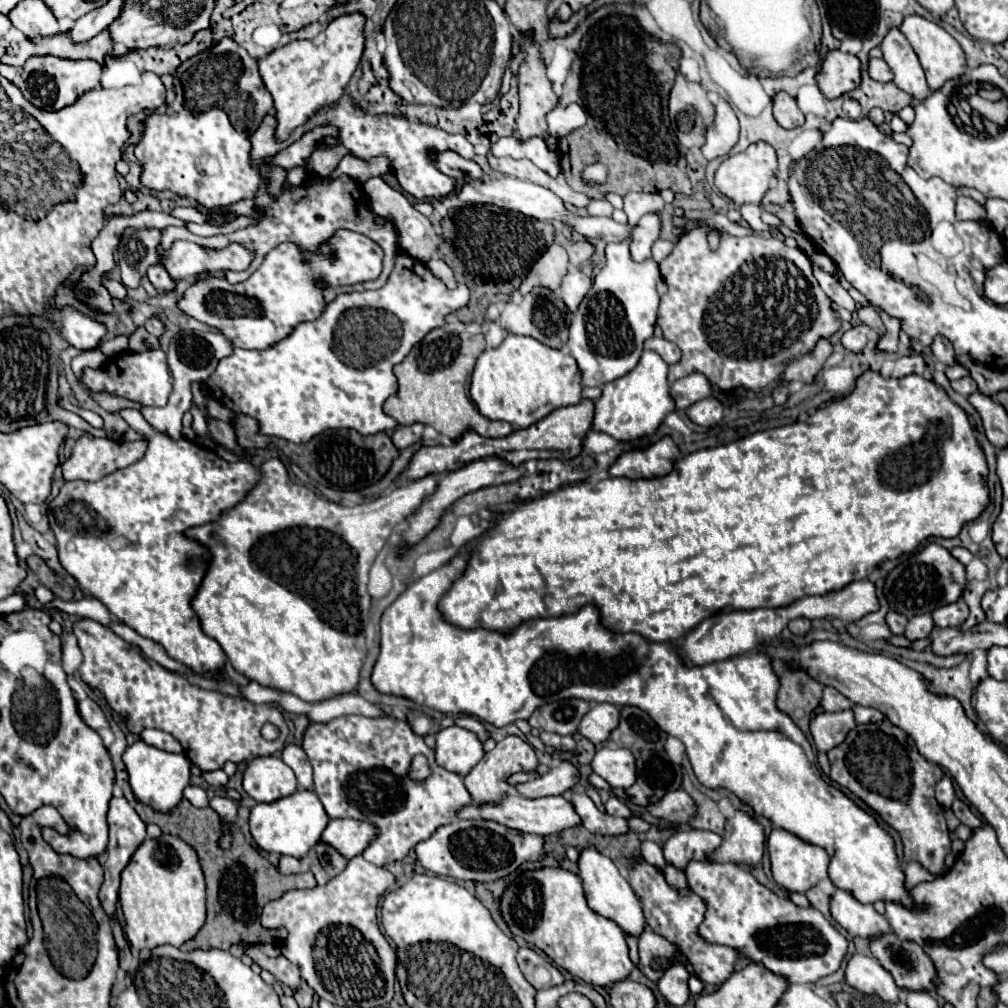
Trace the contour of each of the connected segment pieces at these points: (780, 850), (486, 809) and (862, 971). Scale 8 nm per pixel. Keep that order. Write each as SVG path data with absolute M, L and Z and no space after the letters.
M772 829L768 835L768 855L772 861L772 875L774 881L786 889L788 893L798 891L798 893L806 893L808 889L812 889L820 879L828 877L828 863L830 857L822 847L816 845L808 845L804 841L800 841L798 837L790 835L784 829Z
M512 793L508 795L502 803L494 805L468 805L464 809L460 809L458 813L460 819L490 819L496 823L502 823L510 829L518 829L522 833L534 833L534 835L554 835L560 833L564 829L576 827L580 825L580 815L576 815L576 809L572 807L572 803L564 797L564 795L550 795L550 797L540 797L540 799L528 799L524 795Z
M856 953L846 967L846 983L864 995L876 995L886 1003L900 1001L900 987L896 987L892 975L888 975L874 957Z

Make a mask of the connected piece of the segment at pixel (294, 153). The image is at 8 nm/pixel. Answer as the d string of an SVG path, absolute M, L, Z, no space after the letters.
M316 127L312 129L310 133L306 133L298 143L290 145L288 149L284 149L282 153L278 153L274 159L270 159L268 163L276 163L284 169L292 169L292 167L300 167L300 165L306 165L308 157L312 155L314 147L316 147L316 141L320 141L322 137L326 135L332 135L332 137L338 137L338 129L336 127Z

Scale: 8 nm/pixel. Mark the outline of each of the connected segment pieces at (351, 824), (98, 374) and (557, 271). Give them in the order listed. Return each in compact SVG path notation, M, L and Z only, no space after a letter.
M332 819L322 831L322 841L340 851L346 859L352 859L364 851L364 847L376 835L376 827L356 819Z
M160 347L142 351L142 353L124 351L108 359L108 363L102 369L84 369L82 383L94 393L106 391L110 395L120 395L140 405L166 405L172 393L172 377L168 371L166 353Z
M552 243L546 253L538 259L538 263L532 267L528 277L522 281L520 291L528 293L534 287L548 287L548 289L558 289L562 277L566 275L568 269L568 253L562 245Z

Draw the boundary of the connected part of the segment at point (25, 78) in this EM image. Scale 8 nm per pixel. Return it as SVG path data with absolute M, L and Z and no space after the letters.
M30 57L24 65L20 79L16 79L16 87L22 95L34 105L44 111L60 111L72 103L86 91L92 91L100 85L100 71L102 67L96 61L68 61L58 57Z

